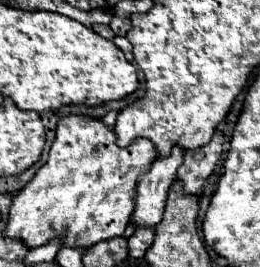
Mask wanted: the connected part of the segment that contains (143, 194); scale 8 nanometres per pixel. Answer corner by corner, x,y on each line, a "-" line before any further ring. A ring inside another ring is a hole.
175,146
169,158
157,158
151,170
141,174
135,196
135,212
129,218
131,224
135,224
137,228
155,228
161,222
167,192
181,162
183,150

